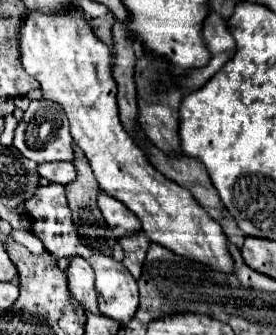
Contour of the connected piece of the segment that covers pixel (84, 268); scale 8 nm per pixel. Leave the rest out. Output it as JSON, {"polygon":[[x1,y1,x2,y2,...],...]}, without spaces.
{"polygon":[[73,255,69,257,67,267,67,279,69,279,69,291,73,297,93,315,99,315,97,307,97,293,95,293,95,273,89,263,85,263,83,257]]}

